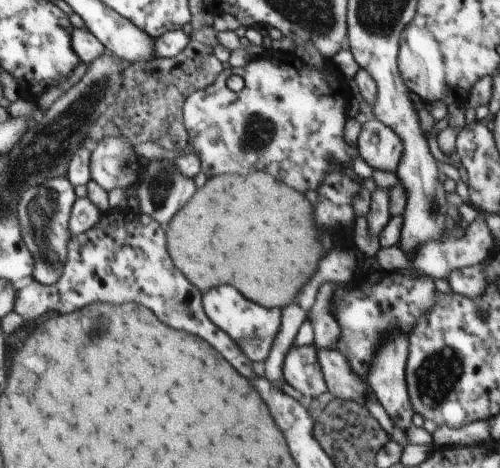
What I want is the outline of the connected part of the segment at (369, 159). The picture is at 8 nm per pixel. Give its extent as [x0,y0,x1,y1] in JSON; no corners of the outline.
[357,118,404,178]

